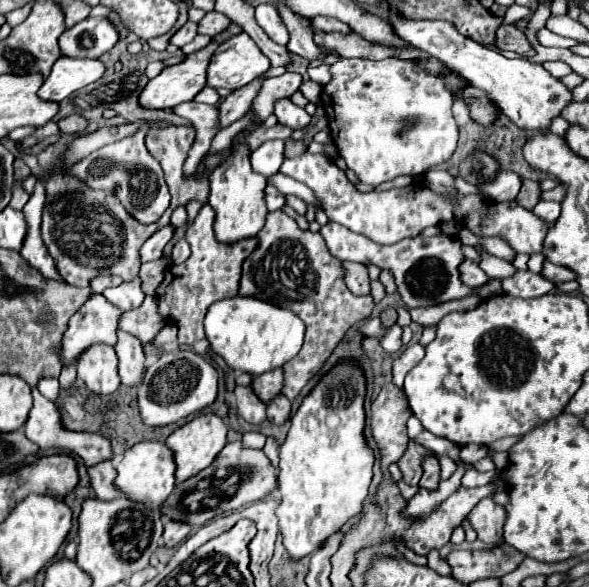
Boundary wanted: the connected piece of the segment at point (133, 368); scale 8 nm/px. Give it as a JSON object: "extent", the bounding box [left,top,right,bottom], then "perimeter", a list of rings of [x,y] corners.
{"extent":[116,330,144,386],"perimeter":[[[118,330],[116,332],[116,356],[118,356],[118,368],[120,368],[120,378],[122,384],[126,386],[138,386],[142,372],[144,372],[144,352],[142,352],[142,342],[128,334]]]}

